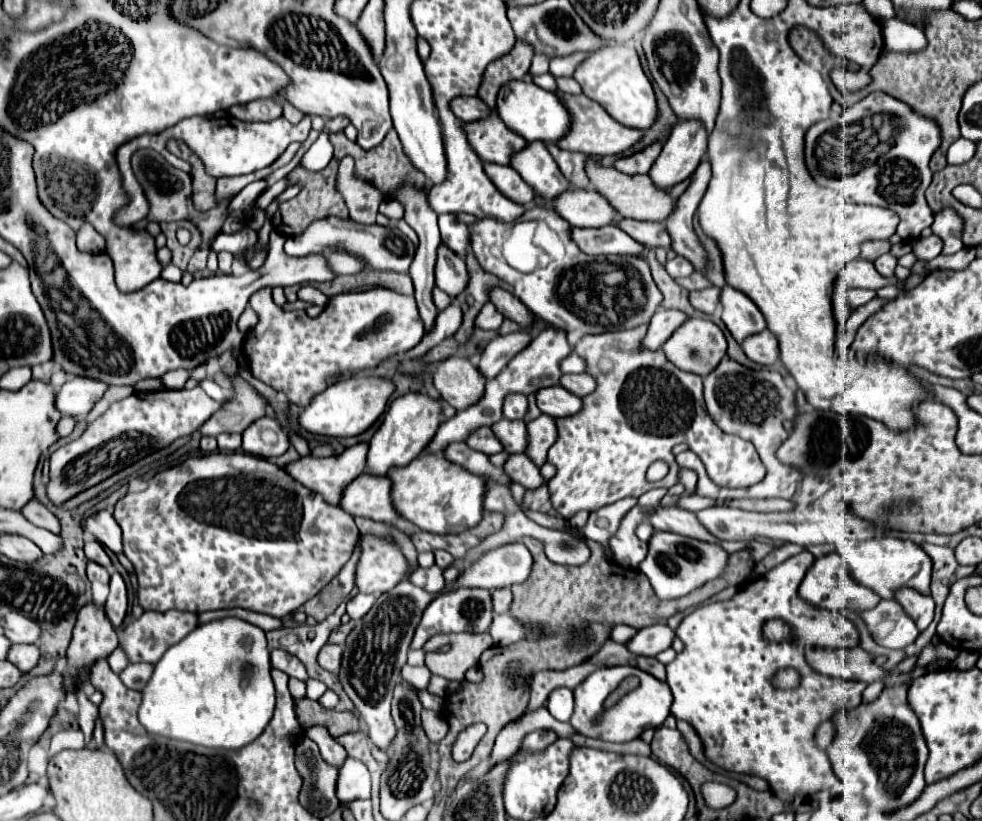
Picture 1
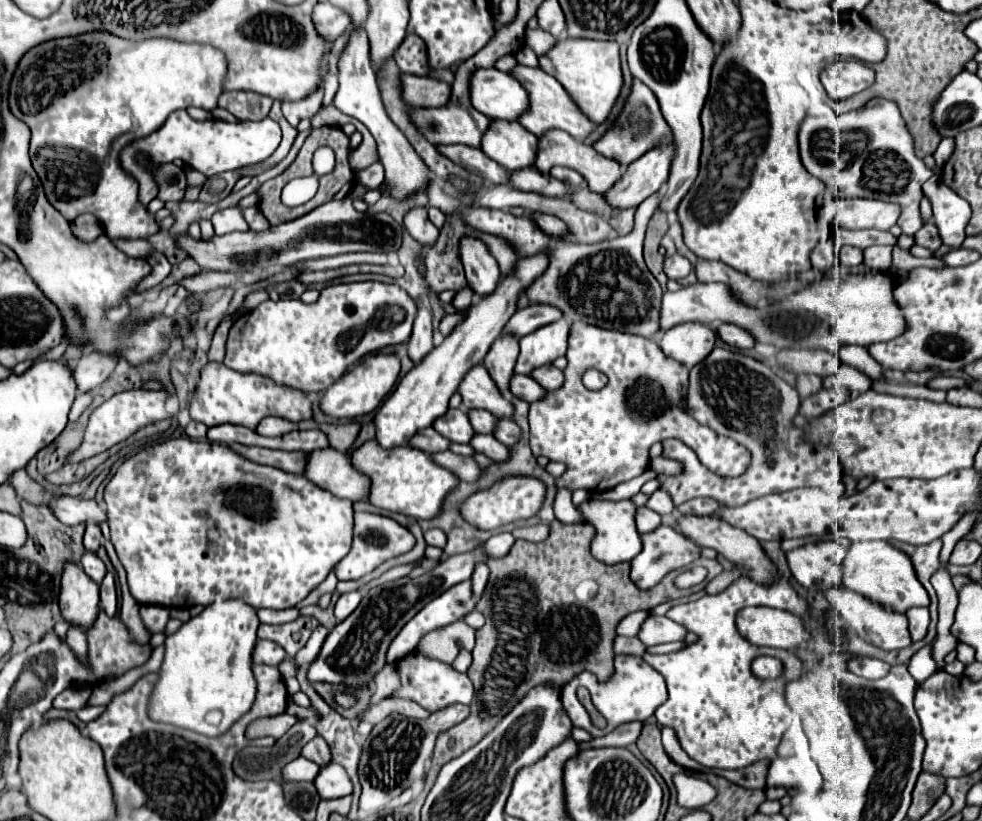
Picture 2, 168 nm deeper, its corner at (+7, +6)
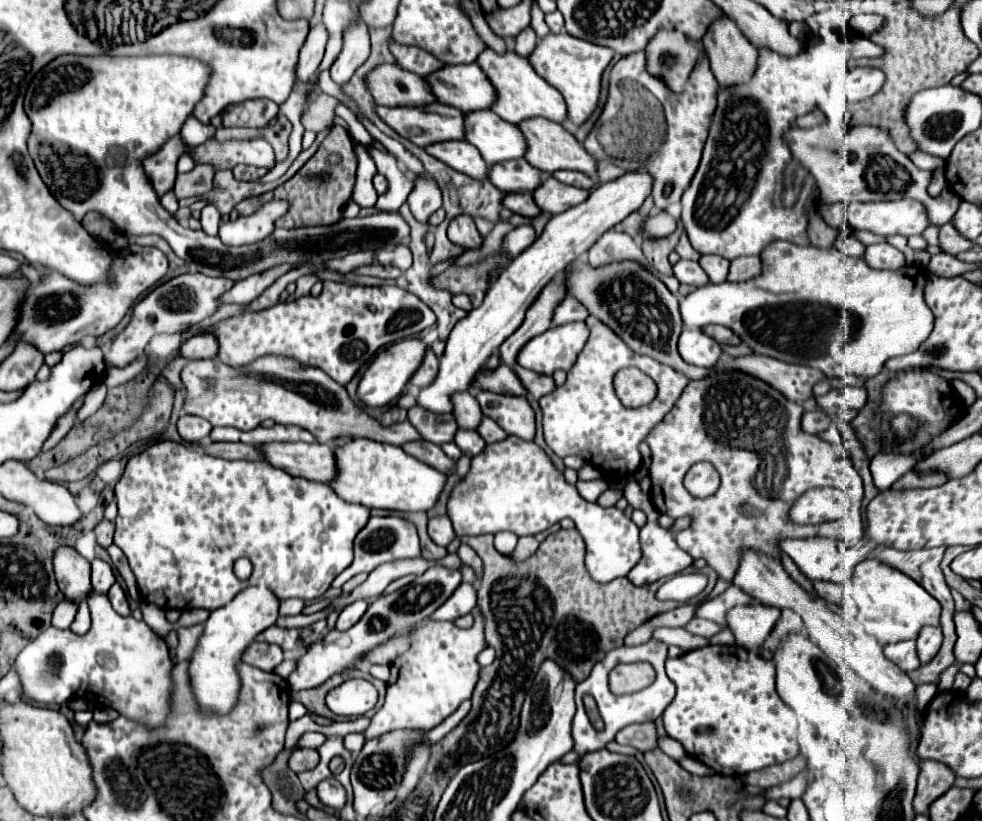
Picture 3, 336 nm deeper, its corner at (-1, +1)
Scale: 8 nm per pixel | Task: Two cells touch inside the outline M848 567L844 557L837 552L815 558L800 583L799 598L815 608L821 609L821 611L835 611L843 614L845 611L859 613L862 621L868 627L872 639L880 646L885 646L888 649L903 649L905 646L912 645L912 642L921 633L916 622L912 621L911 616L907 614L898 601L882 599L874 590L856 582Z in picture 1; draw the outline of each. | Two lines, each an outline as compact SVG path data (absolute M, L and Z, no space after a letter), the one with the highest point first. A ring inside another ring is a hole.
M831 552L831 554L821 558L815 558L800 583L798 589L799 598L802 598L802 600L805 600L815 608L821 609L821 611L835 611L843 614L845 611L862 613L872 609L872 607L876 607L878 602L883 600L882 597L874 590L856 582L855 578L852 578L848 567L844 557L841 554L837 554L837 552Z
M883 599L876 607L859 613L872 639L888 649L912 645L921 630L895 599Z

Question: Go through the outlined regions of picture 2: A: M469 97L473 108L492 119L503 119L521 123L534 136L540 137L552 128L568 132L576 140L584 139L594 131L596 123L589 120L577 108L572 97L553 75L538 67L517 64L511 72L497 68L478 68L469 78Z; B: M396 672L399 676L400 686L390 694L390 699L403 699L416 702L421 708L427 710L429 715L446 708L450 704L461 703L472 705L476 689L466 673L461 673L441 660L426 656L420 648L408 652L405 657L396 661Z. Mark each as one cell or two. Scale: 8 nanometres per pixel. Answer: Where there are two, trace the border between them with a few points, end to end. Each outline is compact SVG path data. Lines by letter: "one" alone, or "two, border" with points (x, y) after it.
A: two, border (507, 75), (511, 75), (527, 93), (527, 109), (515, 120)
B: one

